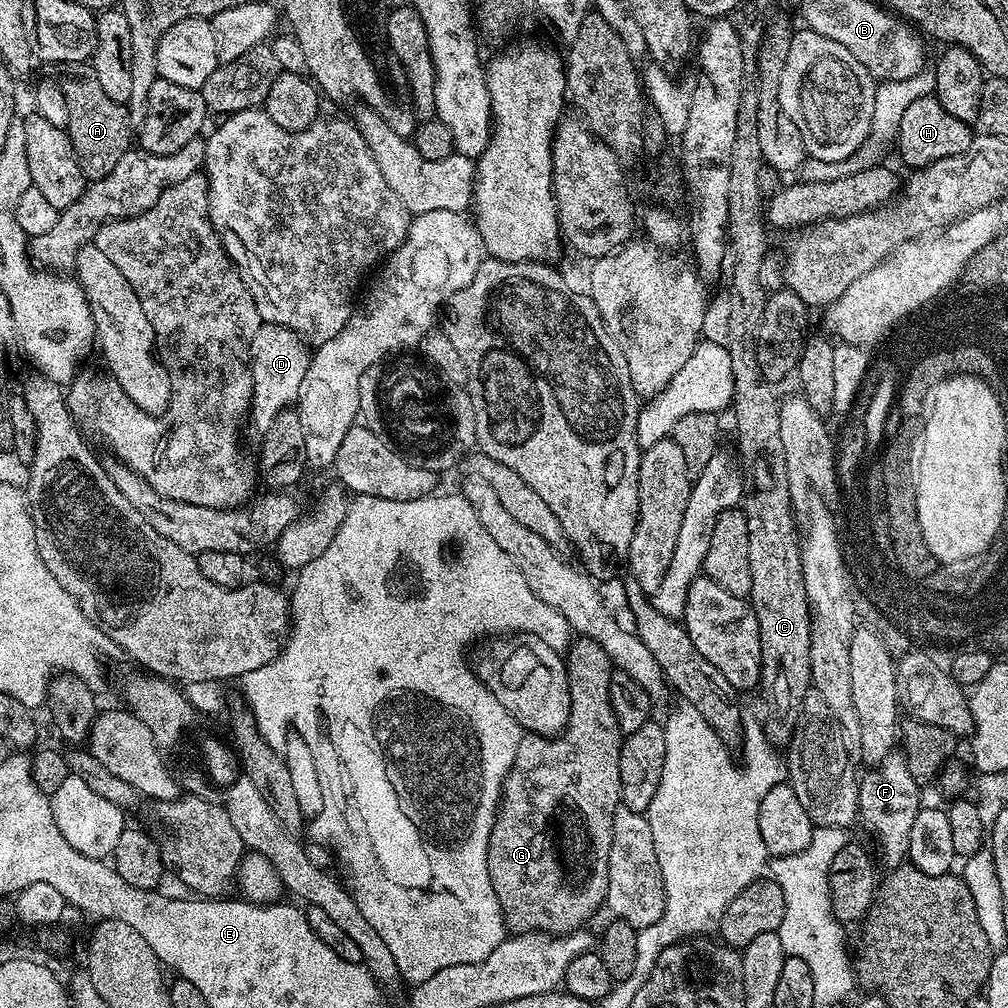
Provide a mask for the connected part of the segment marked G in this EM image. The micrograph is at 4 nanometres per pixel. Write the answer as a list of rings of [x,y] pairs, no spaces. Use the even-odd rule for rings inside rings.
[[[580,636],[573,639],[566,648],[568,665],[568,681],[570,682],[570,718],[568,725],[559,736],[540,736],[536,732],[521,735],[518,742],[518,754],[514,758],[514,766],[504,780],[504,790],[500,793],[500,807],[496,810],[496,821],[490,834],[488,847],[488,869],[490,882],[494,886],[494,894],[498,894],[498,902],[504,907],[504,923],[513,933],[550,932],[553,936],[563,936],[566,932],[583,929],[584,924],[599,908],[605,907],[608,898],[608,871],[610,870],[610,846],[614,834],[614,814],[621,807],[620,799],[620,746],[622,733],[618,726],[618,718],[614,718],[614,706],[610,706],[610,678],[614,671],[612,659],[590,638]]]

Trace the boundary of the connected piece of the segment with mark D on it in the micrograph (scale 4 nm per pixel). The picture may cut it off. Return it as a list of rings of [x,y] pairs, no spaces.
[[[261,323],[258,334],[254,334],[248,351],[252,366],[252,407],[250,424],[263,434],[286,409],[293,407],[299,398],[299,387],[306,375],[310,352],[297,332],[291,332],[280,324]]]

